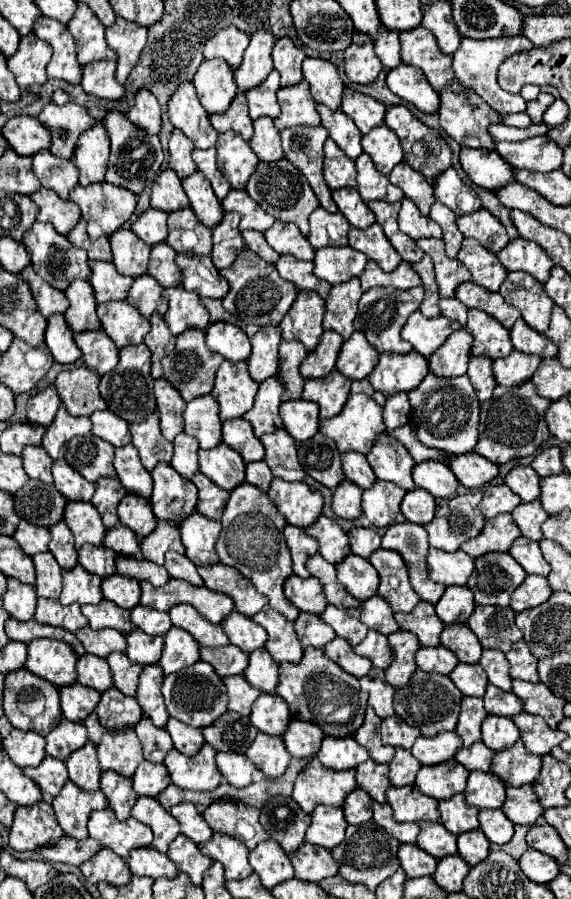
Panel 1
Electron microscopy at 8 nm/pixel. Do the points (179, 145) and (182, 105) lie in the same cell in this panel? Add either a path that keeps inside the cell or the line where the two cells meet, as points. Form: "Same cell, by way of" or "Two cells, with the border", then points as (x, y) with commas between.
Two cells, with the border (175, 127), (178, 128), (179, 131), (182, 131), (183, 135), (187, 136), (194, 143), (195, 149)

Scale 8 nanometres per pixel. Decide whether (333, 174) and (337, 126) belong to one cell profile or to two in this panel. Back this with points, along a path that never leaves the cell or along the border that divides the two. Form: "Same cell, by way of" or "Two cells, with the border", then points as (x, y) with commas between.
Two cells, with the border (329, 137), (338, 144), (350, 160), (355, 161)

